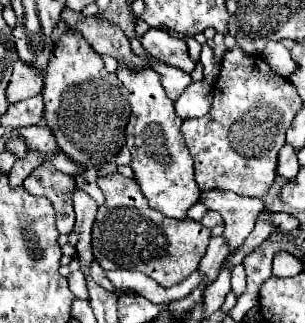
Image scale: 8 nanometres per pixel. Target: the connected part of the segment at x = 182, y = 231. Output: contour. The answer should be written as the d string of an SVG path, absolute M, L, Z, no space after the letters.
M123 174L97 178L97 184L107 198L105 206L97 212L93 228L93 254L101 268L139 270L163 288L169 288L183 282L199 266L211 238L209 228L189 218L167 218L161 212L149 208L147 198L143 198L137 182L125 178Z

